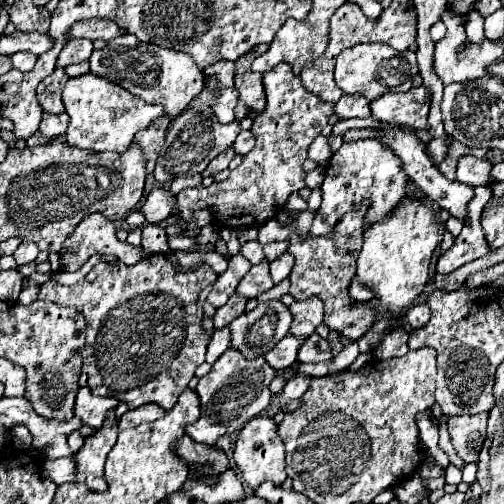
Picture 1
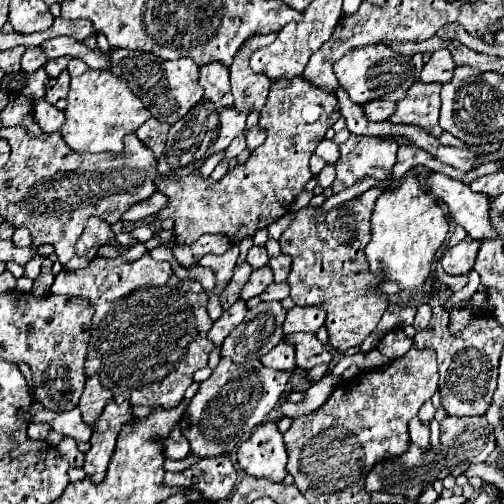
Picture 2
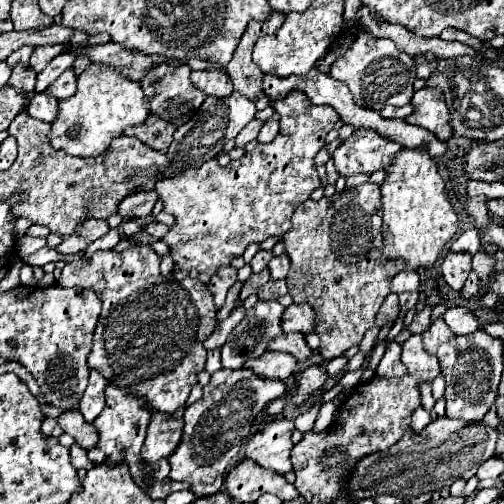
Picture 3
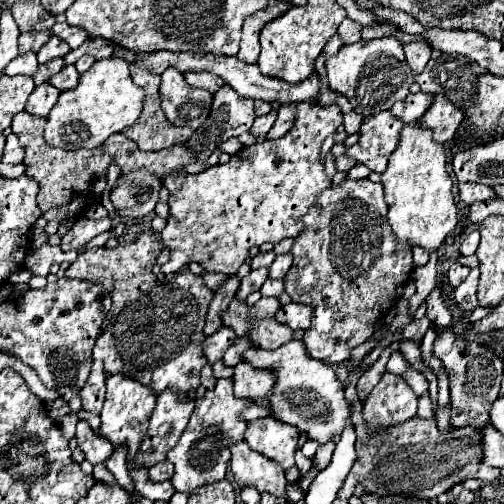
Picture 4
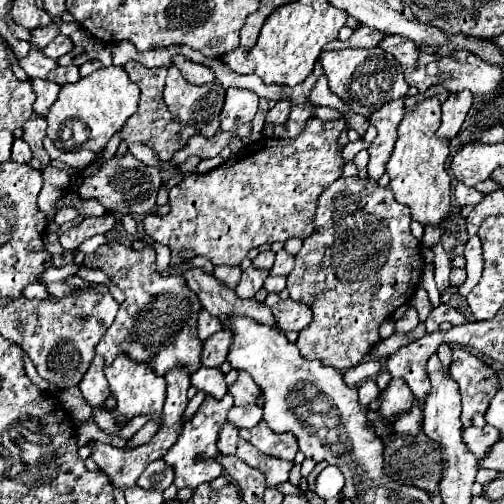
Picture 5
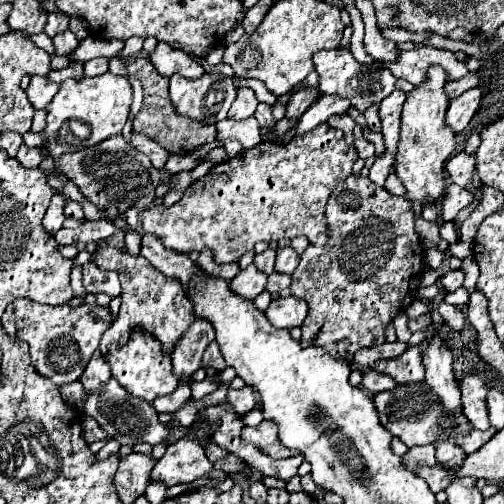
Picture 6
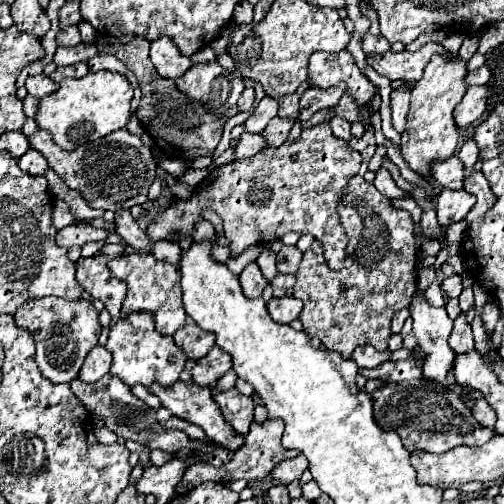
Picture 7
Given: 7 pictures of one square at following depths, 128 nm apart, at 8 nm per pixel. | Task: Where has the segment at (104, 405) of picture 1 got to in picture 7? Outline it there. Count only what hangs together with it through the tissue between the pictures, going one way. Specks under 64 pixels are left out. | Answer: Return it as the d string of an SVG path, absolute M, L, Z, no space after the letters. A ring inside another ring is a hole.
M96 346L92 348L92 352L86 356L82 370L80 370L80 380L84 382L96 382L100 380L104 374L110 372L110 364L112 364L112 356L104 346Z

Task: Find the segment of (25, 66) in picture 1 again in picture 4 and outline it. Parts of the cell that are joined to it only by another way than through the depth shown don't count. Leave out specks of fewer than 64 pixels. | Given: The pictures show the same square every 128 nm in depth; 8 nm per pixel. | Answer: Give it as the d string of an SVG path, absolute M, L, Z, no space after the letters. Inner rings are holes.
M50 36L50 40L36 54L38 56L38 64L44 64L44 62L54 60L58 56L66 56L68 52L70 52L70 46L64 40L60 40L58 36Z

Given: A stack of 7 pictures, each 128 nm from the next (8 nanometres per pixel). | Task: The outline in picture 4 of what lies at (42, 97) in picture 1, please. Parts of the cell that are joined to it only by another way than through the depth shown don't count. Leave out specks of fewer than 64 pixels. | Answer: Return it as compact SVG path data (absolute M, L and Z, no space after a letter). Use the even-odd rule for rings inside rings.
M68 64L68 66L64 66L56 76L50 78L50 84L56 86L60 92L66 92L66 90L76 88L76 84L78 84L78 76L80 76L80 74L76 72L76 68L74 68L72 64Z

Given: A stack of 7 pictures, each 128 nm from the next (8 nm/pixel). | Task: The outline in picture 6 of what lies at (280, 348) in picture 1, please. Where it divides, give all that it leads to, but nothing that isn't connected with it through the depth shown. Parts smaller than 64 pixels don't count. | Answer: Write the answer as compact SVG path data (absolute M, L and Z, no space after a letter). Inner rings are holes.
M244 386L240 390L232 390L228 388L228 402L234 406L236 414L246 414L254 408L256 398L254 398L254 388L252 386Z

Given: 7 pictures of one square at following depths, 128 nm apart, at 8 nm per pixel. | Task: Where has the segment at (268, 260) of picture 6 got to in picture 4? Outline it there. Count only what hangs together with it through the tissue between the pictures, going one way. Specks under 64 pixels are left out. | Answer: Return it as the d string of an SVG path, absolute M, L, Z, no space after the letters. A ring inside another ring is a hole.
M258 252L258 254L252 258L250 266L252 266L252 270L256 270L256 268L268 268L268 266L274 262L274 258L276 258L274 252Z

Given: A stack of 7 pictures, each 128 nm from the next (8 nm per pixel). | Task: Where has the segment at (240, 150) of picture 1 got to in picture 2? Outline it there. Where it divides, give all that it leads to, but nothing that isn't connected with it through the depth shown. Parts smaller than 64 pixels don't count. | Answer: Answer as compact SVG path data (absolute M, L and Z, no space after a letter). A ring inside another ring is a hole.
M254 126L252 130L246 132L246 148L248 150L258 148L260 144L264 144L264 140L266 140L266 134L264 134L264 130L260 126Z

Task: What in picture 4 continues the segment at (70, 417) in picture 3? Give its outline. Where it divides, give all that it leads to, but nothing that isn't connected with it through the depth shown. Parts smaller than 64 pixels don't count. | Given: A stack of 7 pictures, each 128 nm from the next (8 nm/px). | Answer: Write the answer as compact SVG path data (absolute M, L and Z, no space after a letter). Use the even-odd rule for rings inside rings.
M78 420L76 440L78 440L78 448L86 454L86 460L90 464L100 464L112 454L112 444L104 440L104 436L98 436L86 420Z

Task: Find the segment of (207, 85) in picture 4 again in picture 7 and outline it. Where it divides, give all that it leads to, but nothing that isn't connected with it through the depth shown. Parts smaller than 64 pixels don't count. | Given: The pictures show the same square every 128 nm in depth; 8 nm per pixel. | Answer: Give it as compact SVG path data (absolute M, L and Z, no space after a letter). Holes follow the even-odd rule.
M168 36L150 42L150 60L162 78L178 78L192 66L192 60L186 58Z

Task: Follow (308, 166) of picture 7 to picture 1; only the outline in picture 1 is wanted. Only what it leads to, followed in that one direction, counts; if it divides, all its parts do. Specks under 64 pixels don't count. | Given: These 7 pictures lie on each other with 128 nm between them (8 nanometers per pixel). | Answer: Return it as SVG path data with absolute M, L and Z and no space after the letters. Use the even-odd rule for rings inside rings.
M280 64L264 74L264 92L266 108L260 118L254 118L252 124L252 134L256 138L254 150L244 156L242 164L232 170L224 182L212 182L208 188L198 186L192 190L182 190L176 196L174 214L192 222L194 210L214 206L214 222L220 226L256 226L276 216L278 206L284 208L288 196L306 186L306 172L302 170L306 150L320 134L322 126L328 124L332 104L326 104L316 94L308 92L288 64Z

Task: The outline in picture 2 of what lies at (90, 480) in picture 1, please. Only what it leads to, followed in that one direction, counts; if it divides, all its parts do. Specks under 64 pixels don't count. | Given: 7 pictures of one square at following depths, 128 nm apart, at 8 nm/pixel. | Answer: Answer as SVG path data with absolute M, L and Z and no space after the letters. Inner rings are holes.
M110 402L104 408L100 420L92 428L92 438L90 438L92 446L86 452L84 466L82 466L86 476L92 482L102 482L104 480L104 474L106 474L108 462L112 458L120 426L124 422L130 422L130 420L134 420L134 418L130 414L130 404L128 402L122 402L122 404Z

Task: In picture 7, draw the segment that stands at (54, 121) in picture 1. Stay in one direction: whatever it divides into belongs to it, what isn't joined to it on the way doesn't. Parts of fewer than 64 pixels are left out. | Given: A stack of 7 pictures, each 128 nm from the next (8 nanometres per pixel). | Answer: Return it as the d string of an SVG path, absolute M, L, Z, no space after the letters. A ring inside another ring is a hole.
M36 74L36 76L30 76L26 80L26 90L30 96L34 96L36 100L52 94L58 90L58 84L54 80L50 80L46 74Z

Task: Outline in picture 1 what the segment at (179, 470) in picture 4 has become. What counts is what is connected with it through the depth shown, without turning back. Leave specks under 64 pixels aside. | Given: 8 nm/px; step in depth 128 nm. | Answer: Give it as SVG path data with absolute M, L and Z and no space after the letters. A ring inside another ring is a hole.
M350 342L338 356L334 356L332 360L326 362L318 362L318 364L300 364L300 372L304 374L312 374L312 376L322 376L328 372L336 372L336 370L346 370L356 356L360 354L359 346L356 342ZM228 348L196 386L202 414L196 424L186 428L186 434L200 444L216 444L222 434L238 434L242 424L246 424L254 416L260 416L262 410L266 410L266 406L270 404L272 392L268 390L268 384L274 376L276 370L270 368L264 358L244 360L244 356L236 352L236 348Z

